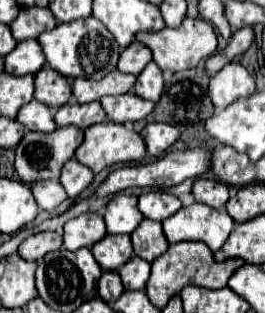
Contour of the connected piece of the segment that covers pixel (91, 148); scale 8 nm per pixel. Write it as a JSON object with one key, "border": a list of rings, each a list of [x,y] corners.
{"border":[[[110,120],[88,126],[84,130],[84,142],[76,150],[76,160],[82,162],[84,166],[88,166],[94,174],[98,174],[102,168],[108,168],[112,164],[142,160],[144,156],[146,156],[146,146],[144,146],[142,136],[134,130],[128,130],[124,124],[116,124],[116,122],[110,122]]]}

